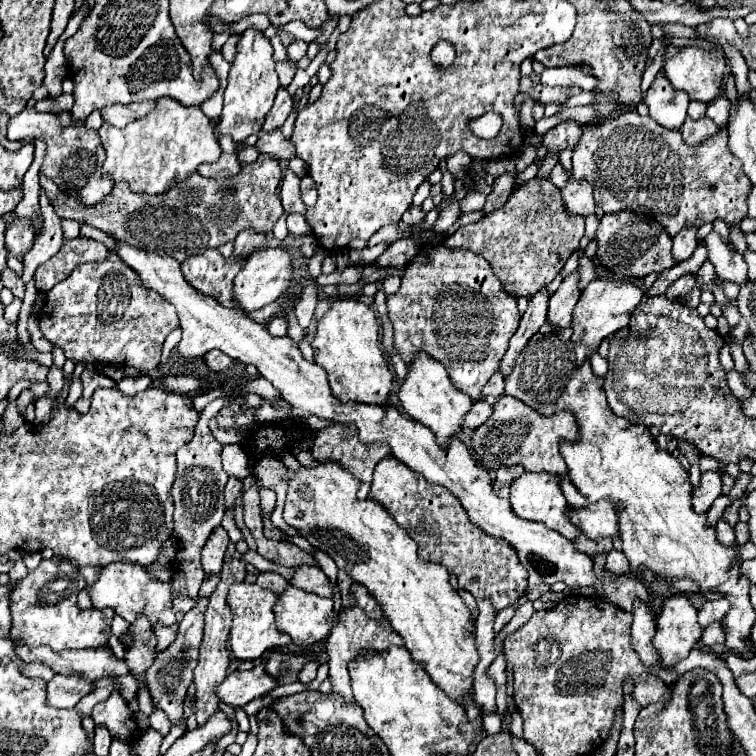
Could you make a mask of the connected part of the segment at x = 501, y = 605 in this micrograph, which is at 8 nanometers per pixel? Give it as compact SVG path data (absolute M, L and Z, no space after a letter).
M386 456L376 464L370 498L380 502L388 514L410 534L418 544L418 556L432 564L444 564L450 574L456 574L460 588L468 590L476 600L490 600L494 610L500 612L514 606L526 590L528 574L520 564L512 544L486 536L468 520L468 512L460 500L446 488L434 486L424 476L408 470L406 464L394 456Z

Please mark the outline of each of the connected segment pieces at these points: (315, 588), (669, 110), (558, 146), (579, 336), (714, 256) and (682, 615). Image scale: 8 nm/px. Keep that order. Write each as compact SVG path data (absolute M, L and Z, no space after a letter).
M298 566L294 578L290 580L294 586L308 590L308 592L316 592L318 596L326 596L332 598L332 580L316 566Z
M658 72L654 84L644 96L644 102L650 108L650 116L664 128L674 130L680 128L686 120L686 110L690 104L690 98L686 92L672 90L670 82L664 78L662 72Z
M566 120L566 122L560 122L558 126L550 128L542 136L542 146L548 148L548 150L554 150L554 152L560 152L566 146L574 148L578 138L580 138L580 124L574 122L574 120Z
M594 278L580 294L578 304L574 306L574 320L572 320L572 342L576 350L576 362L582 364L594 348L600 346L600 342L606 336L612 336L616 330L626 328L630 314L640 304L644 292L632 282L632 280L610 280L610 278Z
M710 232L704 238L704 246L708 250L708 260L714 264L716 274L720 278L732 280L740 286L746 282L748 266L746 266L742 254L730 242L724 242L716 232Z
M684 594L666 598L656 620L656 636L652 640L660 656L660 668L672 670L688 656L700 636L702 628L696 620L694 604Z

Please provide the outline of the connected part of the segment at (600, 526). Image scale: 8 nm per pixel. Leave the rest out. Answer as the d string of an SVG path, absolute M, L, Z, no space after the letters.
M600 500L596 504L588 504L588 506L580 508L578 512L572 510L570 518L574 524L578 524L582 534L586 534L590 540L618 536L620 510L610 500Z

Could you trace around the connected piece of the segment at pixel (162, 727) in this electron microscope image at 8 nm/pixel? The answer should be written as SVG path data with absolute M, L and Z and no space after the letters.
M154 708L152 714L150 714L150 726L152 726L154 730L158 730L158 732L164 736L164 734L168 734L170 720L164 716L164 712L160 712L158 708Z

